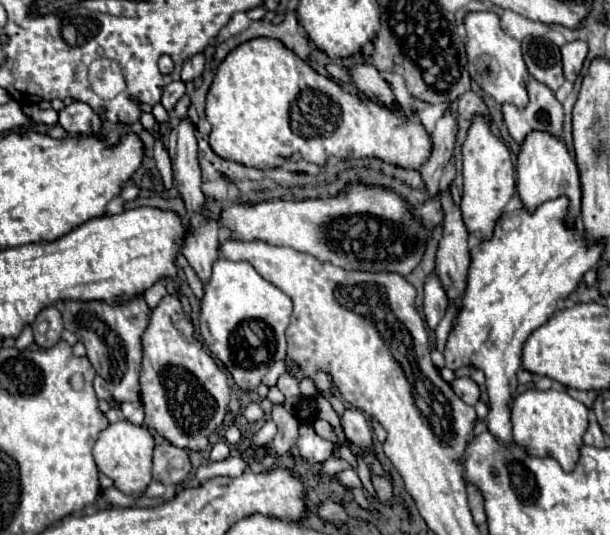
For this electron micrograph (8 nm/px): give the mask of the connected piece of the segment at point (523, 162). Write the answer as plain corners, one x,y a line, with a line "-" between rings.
532,130
524,142
520,144
520,154
518,154
518,164
516,164
516,188
518,196
524,202
526,208
536,208
538,204
546,200
554,200
558,196
568,196
570,198
570,216
568,220
572,222
580,214
580,198
582,198
582,188
580,188
580,170
566,148
562,138
556,138
548,132
542,130

